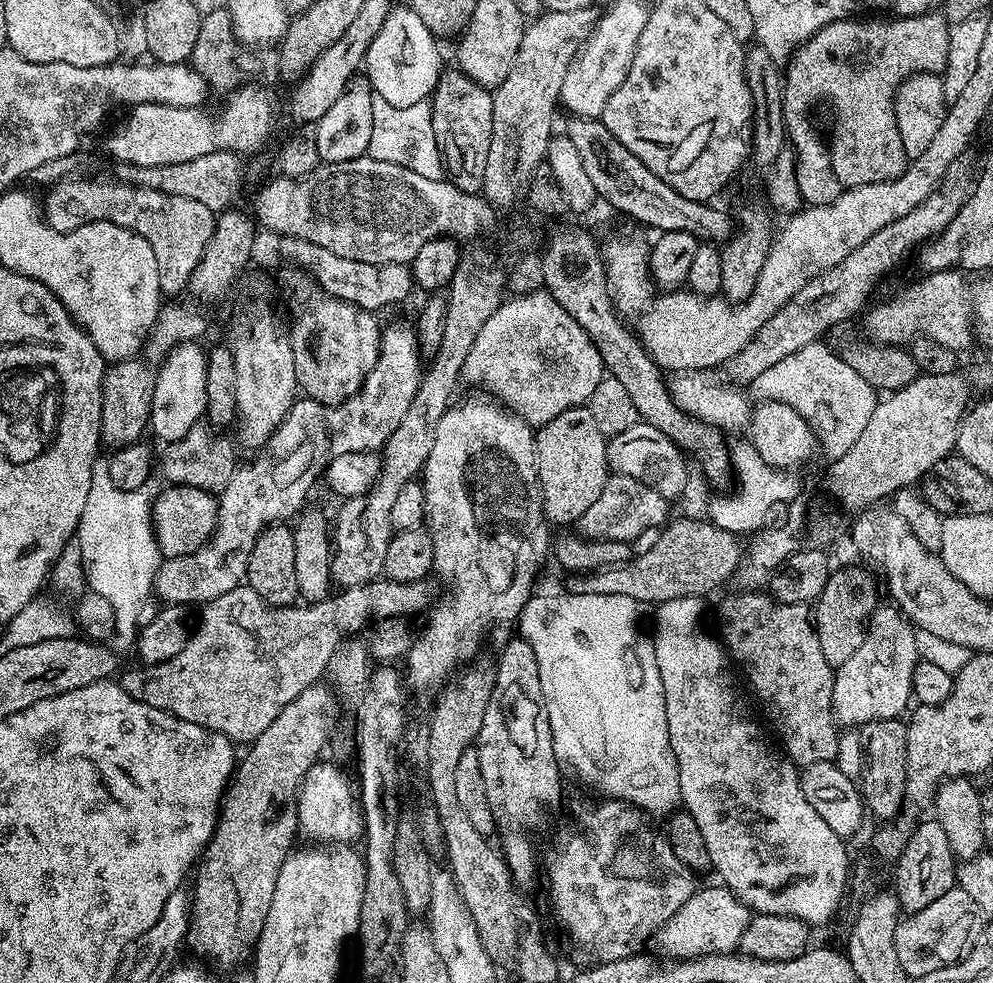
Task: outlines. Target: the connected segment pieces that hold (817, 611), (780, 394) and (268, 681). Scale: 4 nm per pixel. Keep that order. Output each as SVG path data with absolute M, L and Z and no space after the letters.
M848 564L837 572L836 569L829 571L826 586L814 602L814 623L818 643L822 645L822 654L826 657L826 662L839 666L846 662L846 658L854 655L854 650L862 646L868 629L868 619L877 607L876 580L866 569Z
M817 342L810 346L802 346L802 350L794 350L794 354L789 354L788 357L782 358L782 362L774 362L774 366L770 366L770 370L762 370L762 374L758 374L758 378L752 381L750 385L751 391L754 390L758 395L764 396L765 401L777 400L778 402L790 402L790 407L794 410L798 410L798 414L802 415L802 410L812 416L812 418L820 417L818 415L818 408L822 406L822 402L832 402L838 404L838 412L836 408L832 408L832 412L836 414L836 418L848 419L848 426L840 426L840 436L832 436L832 424L830 425L830 436L824 436L818 441L819 447L822 449L823 455L828 458L835 458L846 454L846 450L850 450L850 446L853 446L854 442L861 437L862 430L866 427L866 422L869 422L871 414L874 412L874 408L878 401L878 392L872 388L870 383L866 382L853 369L846 363L842 362L842 359L836 352L832 350L827 343Z
M377 578L371 580L368 584L359 584L353 588L343 589L343 591L339 593L341 596L333 595L329 599L318 600L309 603L307 606L274 608L260 597L253 588L241 586L234 590L230 590L227 594L222 594L220 597L214 598L209 604L205 604L199 609L200 621L194 624L188 641L186 642L186 646L182 646L182 650L178 650L178 654L174 654L174 658L170 658L161 664L144 664L143 666L139 666L140 668L132 668L124 677L122 677L123 675L119 677L118 683L122 686L122 690L126 690L126 694L130 694L130 698L134 698L146 706L154 706L154 710L169 712L178 718L182 718L186 722L194 722L198 726L222 734L237 745L241 744L240 746L247 746L258 738L258 734L262 734L262 730L266 730L266 726L270 726L270 722L274 722L274 718L278 718L278 714L282 714L282 710L286 710L286 706L290 706L290 702L294 702L294 698L298 698L298 694L302 694L302 690L306 690L312 684L317 683L317 681L325 675L327 663L330 662L330 658L334 655L335 648L340 644L342 634L359 633L361 630L369 627L371 620L378 621L394 618L395 616L415 618L414 616L418 615L419 612L421 615L432 607L438 596L436 588L438 589L437 581L432 578L425 578L418 582L394 582L387 578Z

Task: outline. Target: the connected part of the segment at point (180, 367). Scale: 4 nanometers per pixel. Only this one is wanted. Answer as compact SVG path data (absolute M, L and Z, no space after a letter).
M199 343L179 344L174 351L164 357L156 373L154 386L154 402L150 421L151 435L158 436L162 442L171 442L182 438L190 430L190 426L201 423L208 407L206 398L206 372L208 357Z

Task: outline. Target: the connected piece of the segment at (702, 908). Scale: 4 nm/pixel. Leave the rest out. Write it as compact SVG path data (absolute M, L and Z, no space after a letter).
M701 887L656 932L659 955L669 960L692 960L715 952L734 952L750 919L750 910L729 888Z

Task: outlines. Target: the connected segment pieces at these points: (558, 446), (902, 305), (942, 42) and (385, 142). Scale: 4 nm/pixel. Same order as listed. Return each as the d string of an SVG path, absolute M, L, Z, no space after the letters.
M588 406L567 408L550 422L539 425L536 438L536 469L540 479L540 496L544 499L544 515L553 525L575 525L586 514L586 509L602 494L602 486L606 486L610 469L608 467L608 440L598 426Z
M936 271L924 274L917 284L910 285L893 300L886 301L878 308L872 306L867 309L862 320L862 328L868 340L882 345L904 346L913 338L925 336L934 342L942 342L942 346L950 346L950 350L958 354L963 353L963 348L970 347L972 340L974 344L970 284L959 276L959 271Z
M936 10L923 12L921 16L905 16L903 18L849 18L834 22L830 26L826 26L822 30L814 33L806 43L800 45L800 47L792 53L782 72L784 126L796 162L798 190L805 205L832 204L834 198L838 198L841 192L845 192L851 188L857 188L863 184L869 184L870 182L893 180L904 173L905 168L907 168L910 163L910 158L902 146L902 134L898 134L898 122L894 114L896 92L900 88L900 83L914 74L918 74L919 72L943 73L944 67L946 66L946 50L950 50L949 27L948 21Z
M373 93L372 131L366 154L375 161L406 166L430 181L445 179L444 161L434 137L432 107L429 101L404 108L390 107L381 95Z

